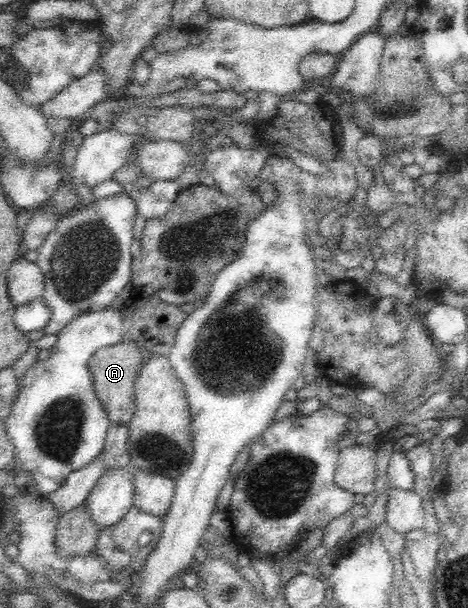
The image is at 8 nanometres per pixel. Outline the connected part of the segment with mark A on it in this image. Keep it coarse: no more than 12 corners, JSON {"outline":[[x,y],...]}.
{"outline":[[135,341],[102,347],[88,365],[111,422],[129,425],[146,357]]}

